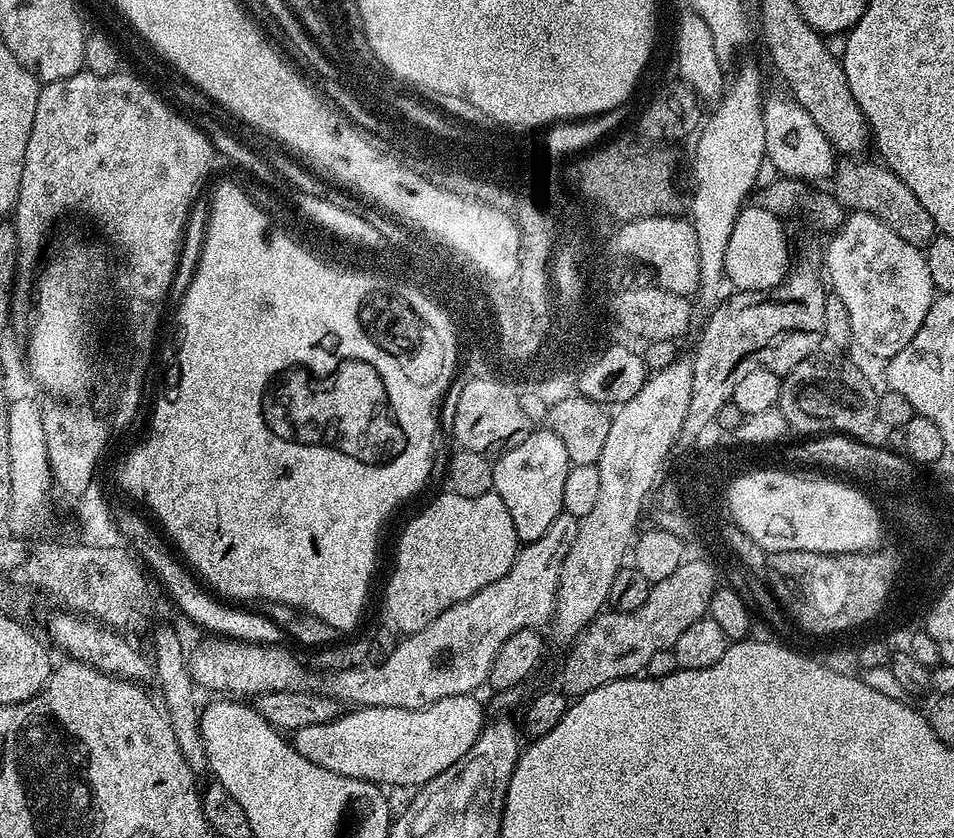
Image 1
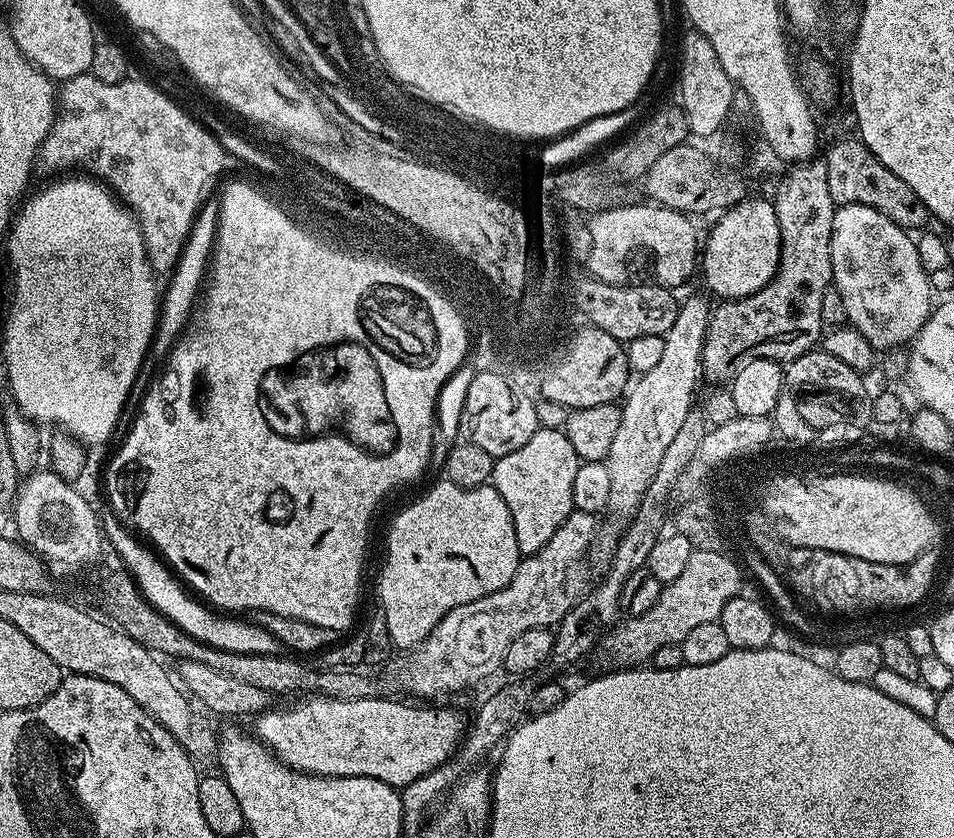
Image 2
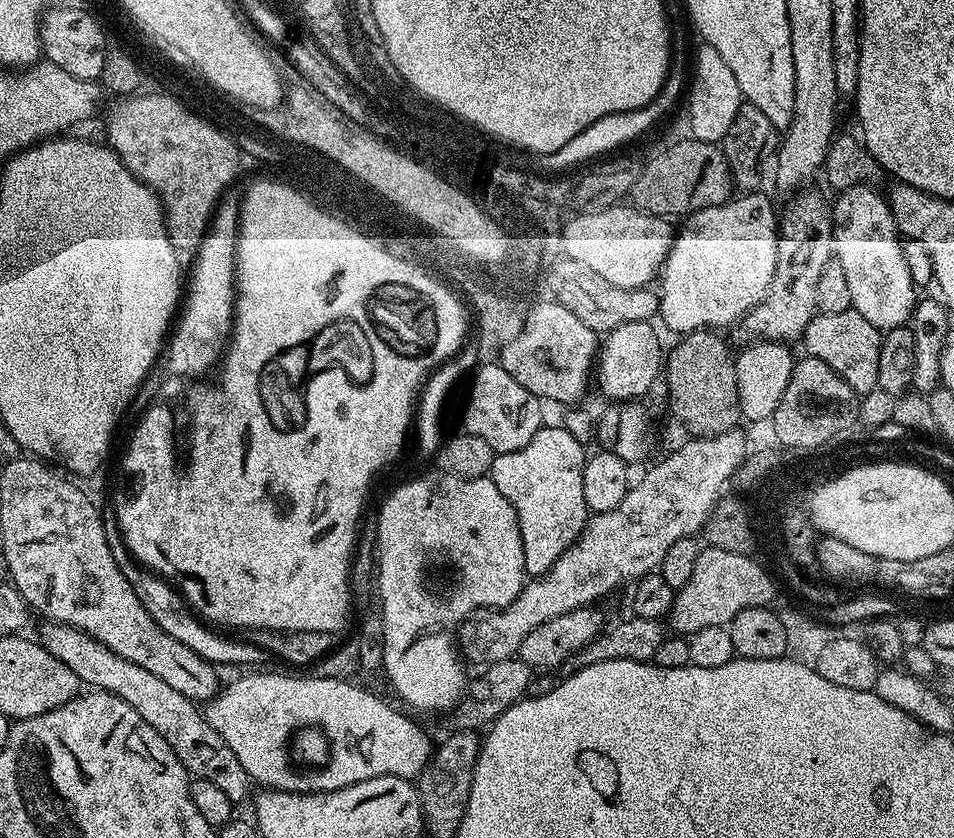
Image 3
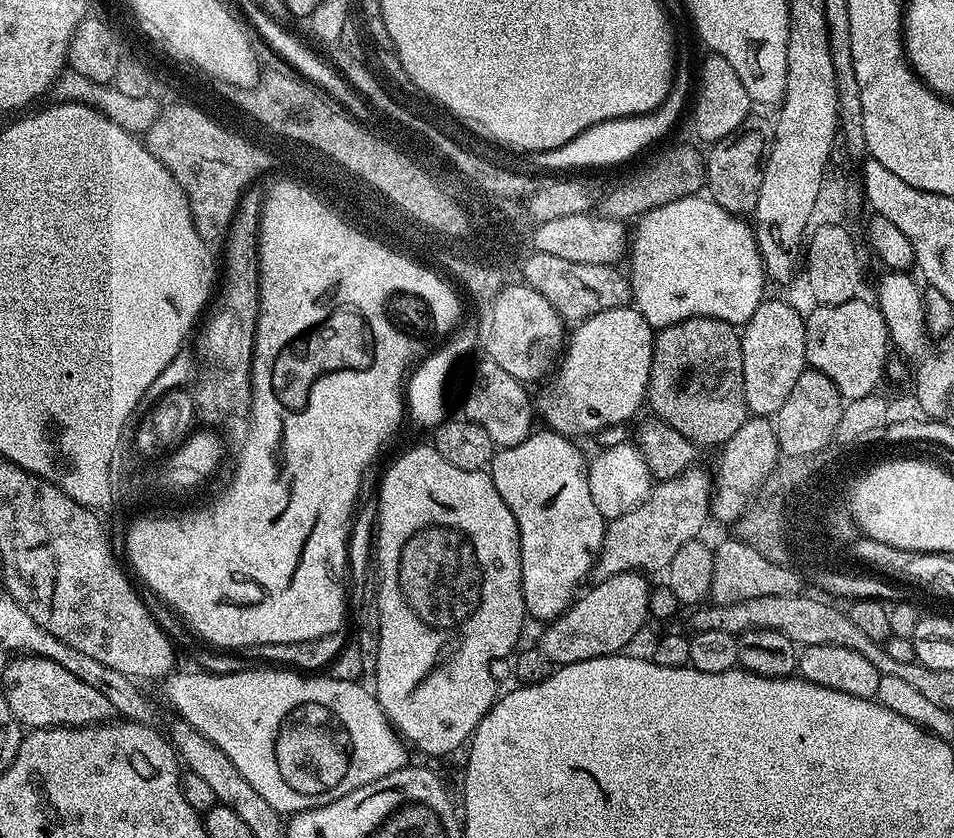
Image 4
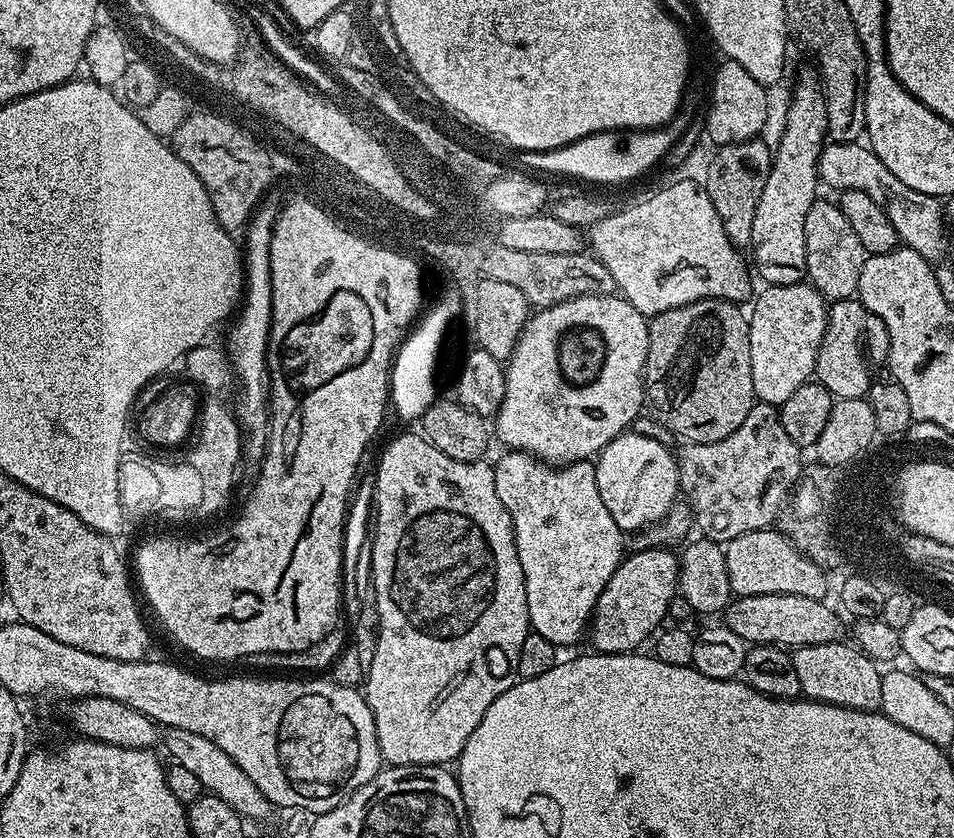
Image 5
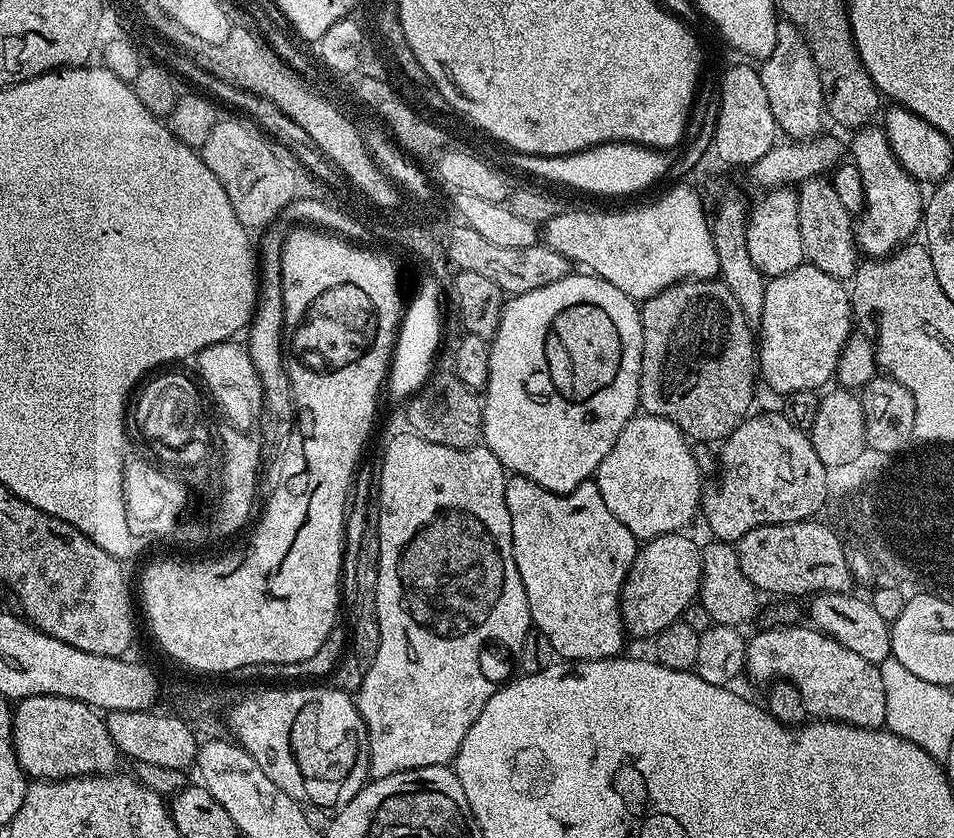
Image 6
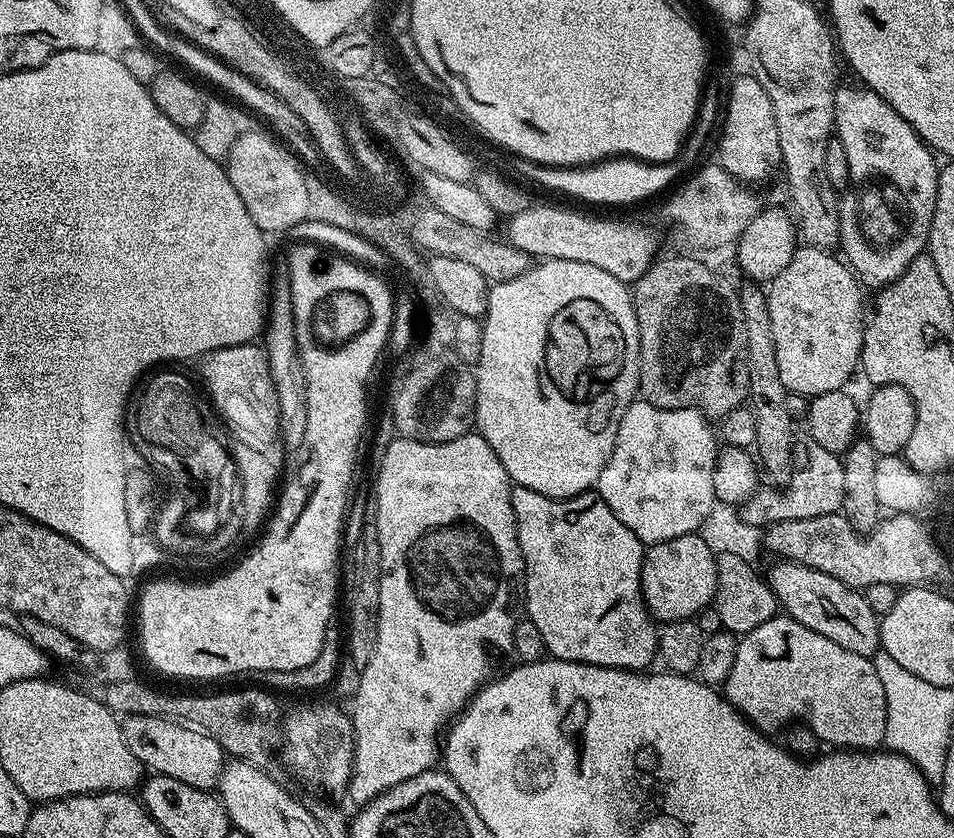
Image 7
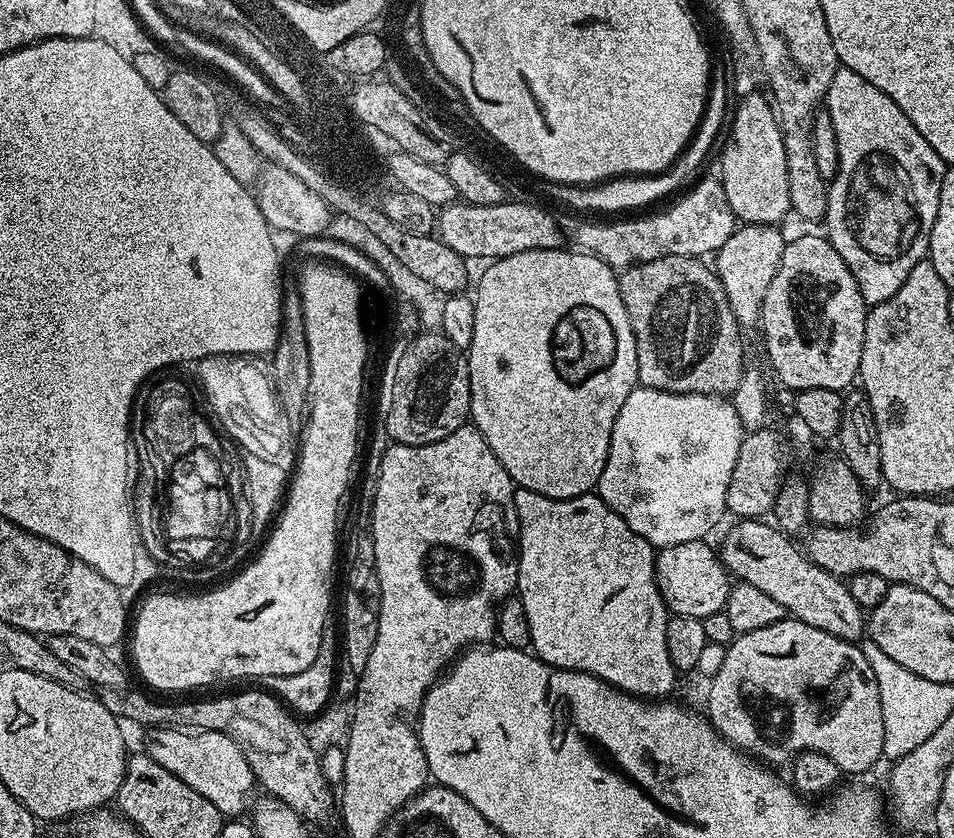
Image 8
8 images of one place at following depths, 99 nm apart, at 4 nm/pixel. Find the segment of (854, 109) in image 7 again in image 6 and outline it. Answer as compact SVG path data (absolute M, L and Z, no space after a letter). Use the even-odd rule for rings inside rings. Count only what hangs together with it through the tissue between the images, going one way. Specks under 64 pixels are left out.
M865 126L855 133L850 144L850 160L862 174L864 207L855 221L856 246L865 257L888 256L909 243L922 224L925 197L920 197L921 185L896 161L890 150L883 127Z

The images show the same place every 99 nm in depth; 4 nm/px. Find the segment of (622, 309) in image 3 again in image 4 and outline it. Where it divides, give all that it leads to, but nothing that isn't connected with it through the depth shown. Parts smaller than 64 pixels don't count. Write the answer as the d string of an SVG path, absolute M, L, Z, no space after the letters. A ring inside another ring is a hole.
M533 251L524 264L523 283L528 284L546 302L550 302L553 313L568 322L579 322L598 314L602 310L626 308L633 303L632 281L619 267L611 264L590 262L566 262L555 254Z

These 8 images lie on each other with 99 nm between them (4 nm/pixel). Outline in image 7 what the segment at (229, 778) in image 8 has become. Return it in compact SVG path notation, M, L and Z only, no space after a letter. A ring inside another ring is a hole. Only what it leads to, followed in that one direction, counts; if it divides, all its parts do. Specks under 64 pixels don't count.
M129 715L122 727L130 754L134 754L134 758L138 758L149 773L178 778L178 782L186 782L186 786L205 790L215 789L219 785L226 753L214 738L185 723L156 716Z

